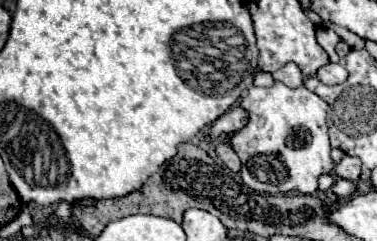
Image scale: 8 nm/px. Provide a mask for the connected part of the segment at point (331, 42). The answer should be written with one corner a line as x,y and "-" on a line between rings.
319,29
319,31
317,31
317,41
319,41
319,45
331,55
333,61
339,59
339,57
335,57
335,45
337,45
341,39
337,37
337,33
335,33
333,29

